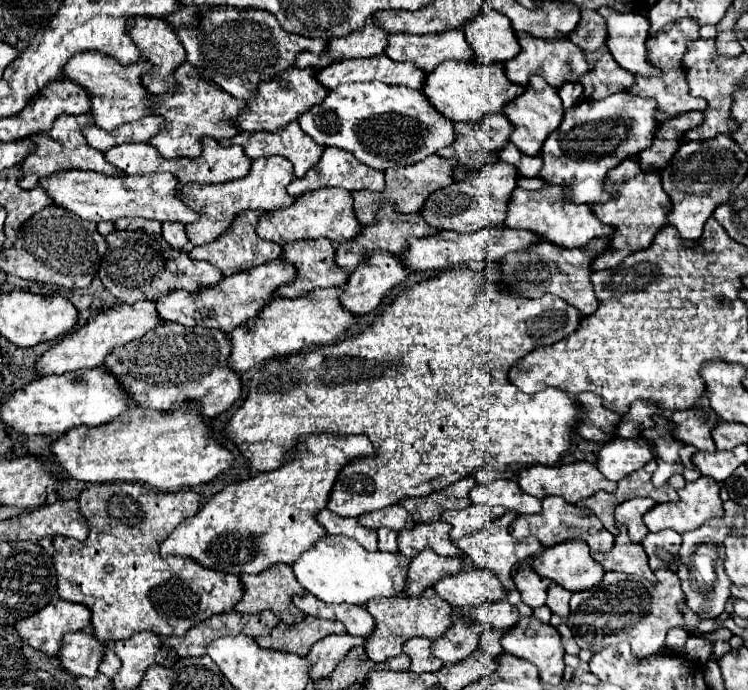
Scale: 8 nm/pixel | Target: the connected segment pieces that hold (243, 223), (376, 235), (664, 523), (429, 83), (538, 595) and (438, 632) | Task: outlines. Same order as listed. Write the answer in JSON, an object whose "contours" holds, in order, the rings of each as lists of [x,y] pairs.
{"contours":[[[[243,211],[235,223],[231,225],[231,229],[221,235],[217,241],[213,243],[207,243],[207,245],[201,245],[201,247],[195,247],[189,257],[191,259],[201,259],[201,261],[207,261],[215,267],[219,267],[223,271],[225,277],[229,275],[235,275],[239,271],[245,271],[245,269],[251,269],[251,267],[257,267],[261,263],[267,263],[267,261],[273,261],[273,259],[279,259],[283,257],[283,247],[277,245],[277,243],[269,243],[267,239],[261,239],[257,235],[257,223],[261,221],[261,217],[265,217],[267,211]]],[[[381,205],[379,213],[377,213],[377,223],[375,225],[369,225],[369,227],[363,227],[361,235],[351,239],[351,241],[345,241],[337,247],[337,265],[341,269],[345,269],[347,273],[353,273],[357,267],[359,267],[359,259],[367,259],[375,249],[377,251],[389,251],[391,255],[403,255],[407,249],[409,249],[409,239],[411,237],[429,237],[433,233],[439,233],[435,227],[427,227],[425,219],[419,215],[419,213],[399,213],[395,211],[391,205]]],[[[701,475],[695,483],[687,483],[679,493],[679,503],[659,503],[653,509],[645,513],[645,525],[649,531],[663,531],[663,529],[673,529],[677,533],[687,533],[697,527],[701,527],[707,519],[721,517],[723,515],[723,501],[719,497],[719,483],[715,479],[709,479]]],[[[445,61],[437,67],[437,71],[427,75],[423,93],[433,103],[433,107],[437,107],[437,111],[443,113],[447,119],[477,123],[489,113],[503,113],[503,107],[515,97],[523,95],[525,87],[511,83],[505,77],[503,65],[481,65],[475,61]]],[[[521,565],[517,569],[517,573],[513,575],[513,581],[523,597],[523,601],[529,607],[541,607],[545,605],[545,595],[547,595],[547,587],[551,585],[551,579],[545,579],[541,575],[537,575],[531,565]]],[[[433,587],[425,589],[421,597],[401,595],[401,597],[393,597],[393,599],[371,599],[365,607],[367,607],[367,611],[373,615],[373,619],[377,623],[375,633],[365,643],[365,651],[367,651],[369,659],[375,661],[375,663],[381,663],[385,659],[401,655],[403,645],[411,637],[439,639],[451,627],[451,615],[453,615],[453,607],[445,599],[441,599],[433,591]]]]}

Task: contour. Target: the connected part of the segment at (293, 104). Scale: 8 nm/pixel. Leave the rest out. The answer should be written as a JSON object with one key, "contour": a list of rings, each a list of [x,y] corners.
{"contour":[[[311,67],[289,69],[279,79],[273,79],[269,83],[261,83],[261,87],[257,91],[257,99],[247,101],[247,107],[245,107],[245,111],[241,111],[237,125],[241,131],[251,131],[251,133],[279,131],[279,129],[287,127],[289,123],[297,121],[301,113],[305,113],[313,105],[321,103],[325,99],[325,93],[329,93],[329,89],[325,89],[323,83],[317,83],[315,69],[311,69]]]}

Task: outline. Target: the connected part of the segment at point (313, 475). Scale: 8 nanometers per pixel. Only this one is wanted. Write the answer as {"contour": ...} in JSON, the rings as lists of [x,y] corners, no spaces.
{"contour":[[[307,435],[297,455],[283,467],[259,473],[253,479],[227,485],[203,509],[185,519],[161,545],[161,557],[181,555],[223,573],[259,573],[275,563],[295,563],[327,531],[317,523],[317,511],[327,507],[333,483],[351,461],[373,457],[375,449],[365,435]]]}

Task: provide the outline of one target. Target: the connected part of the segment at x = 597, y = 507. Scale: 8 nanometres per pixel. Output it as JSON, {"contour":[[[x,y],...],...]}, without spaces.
{"contour":[[[597,493],[595,497],[589,497],[589,499],[583,499],[581,503],[577,503],[581,507],[589,507],[605,527],[609,527],[609,531],[613,535],[617,535],[617,529],[615,529],[615,519],[613,519],[613,511],[615,511],[615,505],[619,505],[619,497],[613,495],[613,493]]]}

